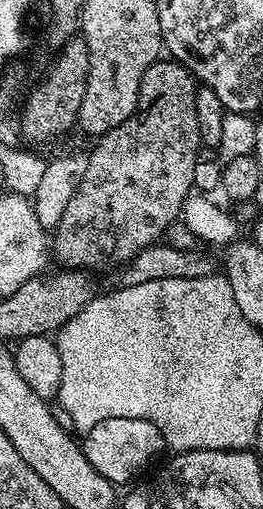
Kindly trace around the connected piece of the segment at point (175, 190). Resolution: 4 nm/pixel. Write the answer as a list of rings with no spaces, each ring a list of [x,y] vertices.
[[[157,59],[149,69],[142,75],[142,83],[140,84],[140,94],[138,95],[138,103],[136,110],[130,115],[130,119],[126,119],[126,123],[122,123],[118,127],[114,127],[111,131],[104,134],[95,142],[92,153],[87,154],[88,166],[82,175],[82,179],[78,183],[78,187],[74,191],[74,195],[70,199],[70,203],[66,203],[66,211],[62,211],[62,219],[56,225],[54,236],[50,241],[50,249],[56,257],[61,261],[60,265],[65,270],[85,270],[100,269],[103,265],[120,265],[123,261],[131,262],[139,253],[148,245],[155,245],[165,236],[168,226],[173,224],[180,216],[180,208],[184,205],[184,200],[192,192],[192,176],[196,173],[196,152],[202,149],[202,142],[198,131],[198,116],[195,111],[195,95],[198,88],[198,82],[192,76],[186,66],[181,65],[179,61],[171,59]]]

